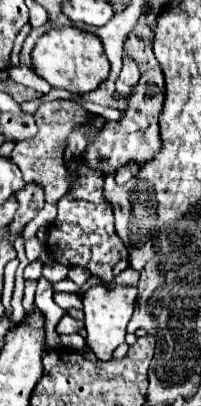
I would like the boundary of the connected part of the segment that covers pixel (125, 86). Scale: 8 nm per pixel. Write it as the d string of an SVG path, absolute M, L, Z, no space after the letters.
M123 56L123 70L121 70L119 78L117 78L117 92L121 92L121 94L129 94L129 92L133 90L131 86L137 86L139 76L141 76L141 74L139 74L137 64L135 64L131 58Z

